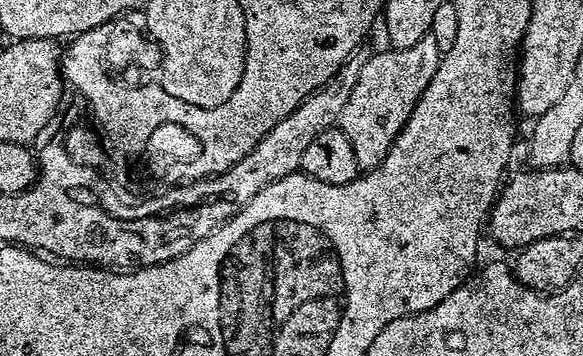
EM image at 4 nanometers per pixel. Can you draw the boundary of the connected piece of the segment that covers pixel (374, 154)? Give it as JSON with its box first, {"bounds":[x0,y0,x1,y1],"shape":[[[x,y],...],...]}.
{"bounds":[339,35,443,170],"shape":[[[431,35],[419,38],[415,46],[384,51],[375,53],[370,60],[361,60],[359,76],[355,78],[355,86],[343,105],[339,121],[343,134],[347,134],[347,142],[351,142],[351,150],[355,150],[355,162],[361,170],[377,168],[385,160],[387,150],[404,128],[415,102],[427,88],[427,82],[435,74],[443,55]]]}

